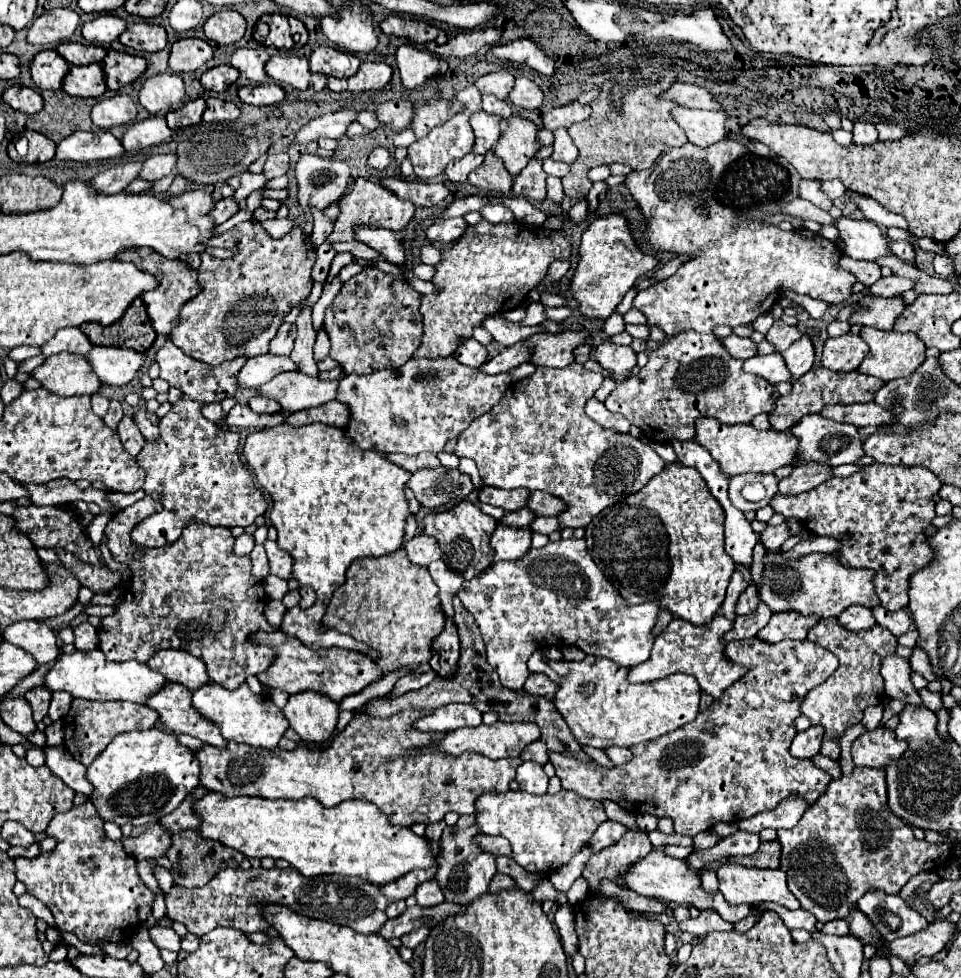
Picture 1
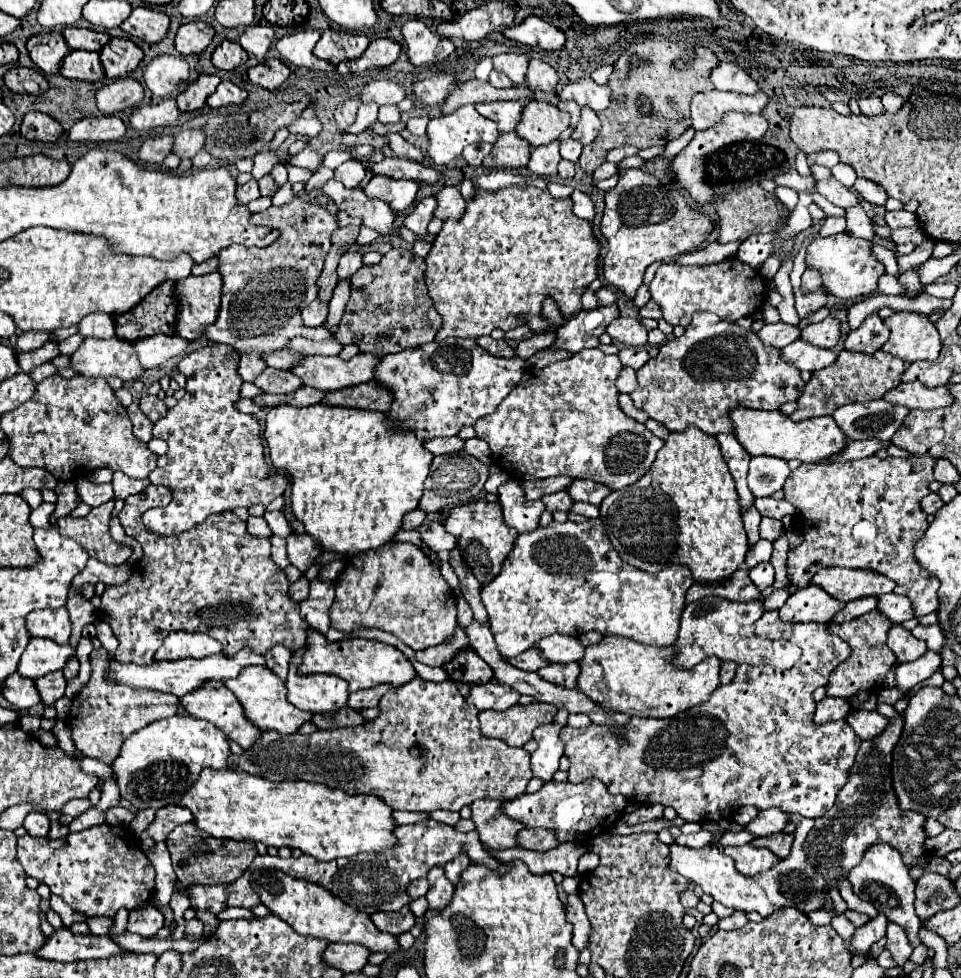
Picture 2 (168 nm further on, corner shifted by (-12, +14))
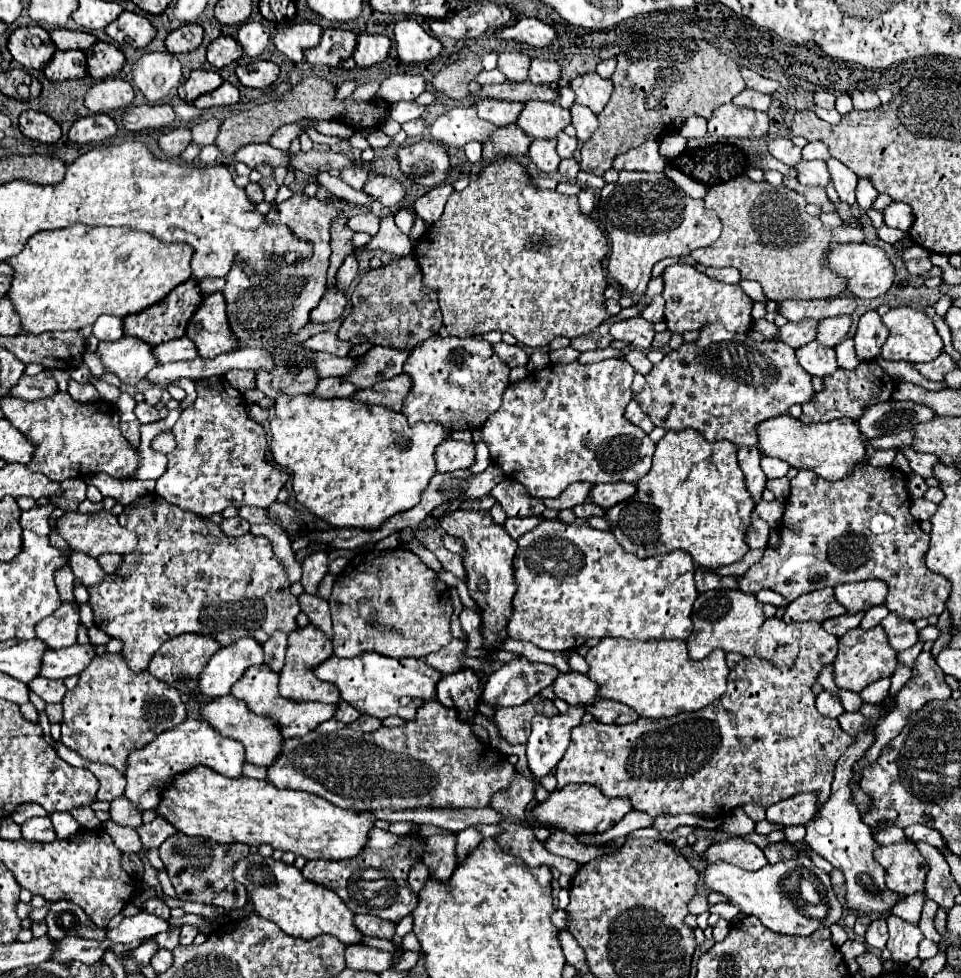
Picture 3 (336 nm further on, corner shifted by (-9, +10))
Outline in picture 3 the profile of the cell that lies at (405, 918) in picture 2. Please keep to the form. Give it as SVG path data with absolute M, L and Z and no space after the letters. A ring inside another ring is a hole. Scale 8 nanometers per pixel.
M364 914L354 916L354 926L364 936L376 936L376 938L386 938L386 940L390 940L394 936L394 928L396 928L396 926L392 926L392 922L384 922L382 918L372 918L372 916L364 916Z

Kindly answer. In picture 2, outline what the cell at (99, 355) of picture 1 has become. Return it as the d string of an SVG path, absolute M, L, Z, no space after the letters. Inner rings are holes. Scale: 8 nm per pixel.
M157 334L157 336L143 338L143 340L135 340L133 346L135 346L135 354L143 368L157 368L159 364L167 362L169 358L181 356L187 348L187 342L183 338L179 338L177 334L173 334L173 336Z

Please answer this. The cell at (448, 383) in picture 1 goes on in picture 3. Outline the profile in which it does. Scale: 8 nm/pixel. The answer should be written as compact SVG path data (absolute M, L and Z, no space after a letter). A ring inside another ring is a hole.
M432 336L424 340L420 346L416 346L410 354L410 358L404 364L404 372L412 378L412 390L408 398L404 400L402 414L408 418L410 424L414 422L440 422L450 432L456 430L476 430L480 428L490 414L494 414L502 404L502 392L510 384L508 374L510 366L504 364L496 352L492 350L492 344L486 340L472 336L472 338L440 338Z

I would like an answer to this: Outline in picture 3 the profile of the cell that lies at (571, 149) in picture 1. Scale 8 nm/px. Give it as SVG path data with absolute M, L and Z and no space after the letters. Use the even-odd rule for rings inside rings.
M576 102L572 104L570 112L572 112L572 124L574 124L574 128L576 128L578 140L586 142L586 140L592 136L592 132L598 128L598 118L596 118L596 114L594 114L592 110L576 104Z

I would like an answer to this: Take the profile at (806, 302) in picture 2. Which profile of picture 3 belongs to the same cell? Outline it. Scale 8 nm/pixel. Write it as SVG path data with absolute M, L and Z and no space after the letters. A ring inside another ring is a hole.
M738 176L732 178L724 184L709 187L708 194L704 198L706 206L718 214L718 218L724 224L722 236L712 242L706 248L698 248L692 252L692 258L704 266L732 266L740 270L742 280L756 280L764 288L764 294L774 300L824 300L824 298L834 298L846 290L846 280L838 276L832 268L828 268L828 252L830 244L834 242L860 242L864 240L864 232L858 228L850 226L836 226L836 228L826 228L820 218L808 216L804 210L804 194L794 192L786 186L774 188L766 180L754 182L748 176Z

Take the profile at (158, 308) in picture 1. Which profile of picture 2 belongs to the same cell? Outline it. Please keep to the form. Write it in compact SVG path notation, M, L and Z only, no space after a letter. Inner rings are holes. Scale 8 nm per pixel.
M211 272L207 276L189 276L177 280L173 286L177 296L177 336L185 340L201 338L207 324L215 322L215 314L221 302L221 274Z

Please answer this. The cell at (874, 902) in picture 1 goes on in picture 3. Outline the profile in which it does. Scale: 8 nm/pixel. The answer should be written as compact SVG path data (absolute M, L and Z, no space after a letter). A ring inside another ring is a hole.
M886 696L880 704L880 714L866 718L864 722L864 730L858 732L854 736L854 744L844 752L844 756L840 758L840 762L836 764L836 772L834 772L834 782L832 782L832 794L826 802L826 806L822 806L820 810L820 818L814 818L812 822L806 824L806 844L820 854L822 858L826 858L834 868L840 868L844 878L846 878L846 900L848 906L852 910L860 910L860 912L888 912L892 910L892 906L902 898L900 894L892 894L892 890L886 888L884 884L884 868L874 860L874 848L878 846L872 838L872 830L868 830L868 826L864 826L858 806L854 804L852 798L852 778L854 778L854 764L860 762L860 758L864 758L864 754L870 750L872 742L874 742L874 728L876 722L886 716L888 712L892 712L894 706L894 696Z

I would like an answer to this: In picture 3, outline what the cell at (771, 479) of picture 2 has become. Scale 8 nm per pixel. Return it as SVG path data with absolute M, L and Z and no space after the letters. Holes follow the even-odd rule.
M764 456L762 458L762 468L764 468L764 472L766 472L768 478L782 478L790 470L790 464L784 462L784 460L780 460L780 458L768 458L768 456Z

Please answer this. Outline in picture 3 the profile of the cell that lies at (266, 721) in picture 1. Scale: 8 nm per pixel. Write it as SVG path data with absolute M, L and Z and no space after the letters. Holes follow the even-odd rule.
M266 664L252 666L250 670L246 670L244 678L240 678L240 682L236 682L232 686L232 694L236 698L244 700L252 712L272 718L280 726L280 732L286 738L304 736L306 732L314 730L318 724L330 720L334 716L334 712L338 710L338 704L336 706L324 706L322 702L288 702L286 698L282 698L278 694L278 674L274 670L270 670Z

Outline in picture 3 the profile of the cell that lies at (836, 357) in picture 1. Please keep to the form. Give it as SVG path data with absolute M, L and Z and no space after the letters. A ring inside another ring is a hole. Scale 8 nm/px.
M876 310L866 312L860 322L858 322L858 330L854 336L856 342L856 354L862 360L874 360L880 354L882 344L888 338L888 328L884 326L880 314Z

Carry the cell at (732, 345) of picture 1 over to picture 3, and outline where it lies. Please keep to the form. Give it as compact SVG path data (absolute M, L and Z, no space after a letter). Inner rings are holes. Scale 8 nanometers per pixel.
M804 318L800 322L788 322L786 326L782 326L778 340L784 340L784 344L792 348L800 348L816 340L816 334L818 334L818 320Z

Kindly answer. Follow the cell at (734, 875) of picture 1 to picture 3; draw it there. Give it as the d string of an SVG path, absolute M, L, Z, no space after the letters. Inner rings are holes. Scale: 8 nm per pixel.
M728 838L724 842L712 844L706 850L704 860L708 864L712 864L716 860L722 860L722 862L734 864L734 866L744 868L744 870L760 870L762 866L768 864L764 852L756 844L746 842L742 838Z

